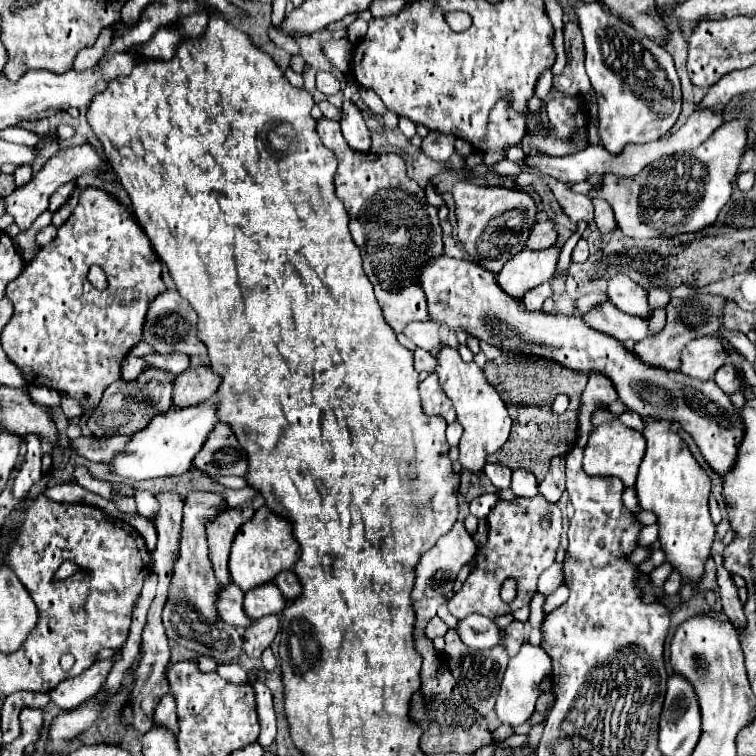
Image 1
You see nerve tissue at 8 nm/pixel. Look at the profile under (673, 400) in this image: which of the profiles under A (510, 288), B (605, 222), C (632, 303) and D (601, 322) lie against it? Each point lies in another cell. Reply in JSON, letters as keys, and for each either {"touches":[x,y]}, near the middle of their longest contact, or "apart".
{"A":{"touches":[504,291]},"B":"apart","C":"apart","D":{"touches":[602,332]}}

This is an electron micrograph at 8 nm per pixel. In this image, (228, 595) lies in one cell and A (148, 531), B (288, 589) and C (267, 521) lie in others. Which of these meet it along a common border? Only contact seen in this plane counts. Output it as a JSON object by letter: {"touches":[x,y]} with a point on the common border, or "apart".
{"A":"apart","B":"apart","C":{"touches":[237,585]}}

